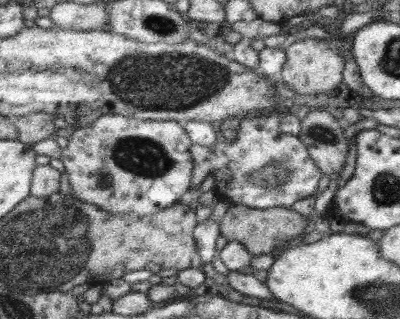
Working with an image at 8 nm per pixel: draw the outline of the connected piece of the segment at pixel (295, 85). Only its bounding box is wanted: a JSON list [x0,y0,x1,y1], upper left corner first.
[282,38,345,98]

